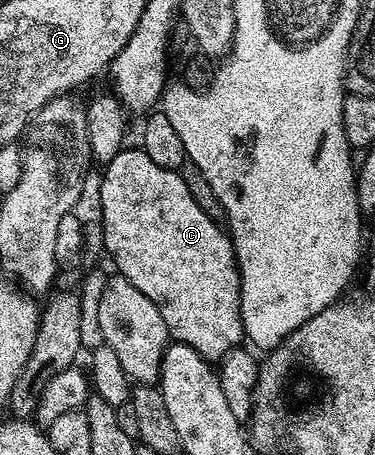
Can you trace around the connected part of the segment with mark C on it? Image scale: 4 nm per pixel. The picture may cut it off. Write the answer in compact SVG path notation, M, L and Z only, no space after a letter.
M124 149L120 153L116 153L116 157L112 157L112 161L105 164L101 177L105 254L109 258L114 258L114 263L118 266L115 267L117 274L123 275L128 281L132 281L132 285L136 285L136 289L140 289L140 293L144 293L144 297L148 297L148 301L152 301L152 305L156 305L156 309L160 309L160 317L164 317L164 325L168 325L168 333L173 342L183 343L192 349L196 349L196 353L200 353L200 357L205 359L211 361L222 360L229 351L233 351L244 339L242 334L242 310L240 309L240 293L242 290L240 289L240 277L238 276L238 262L234 256L233 239L223 230L215 216L204 213L204 209L200 209L200 205L194 200L194 195L188 189L186 182L183 181L181 174L178 171L160 169L160 165L156 165L156 161L152 161L152 157L148 157L146 151Z

